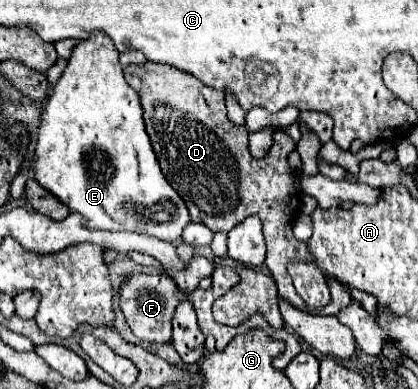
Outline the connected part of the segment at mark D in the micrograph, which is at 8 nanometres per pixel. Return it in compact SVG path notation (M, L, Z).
M158 62L130 64L124 68L124 76L140 96L146 132L152 140L152 148L158 156L162 172L186 202L192 222L206 224L214 232L228 232L234 224L248 218L250 214L260 216L268 248L266 266L276 280L278 298L286 300L302 312L324 316L336 316L342 308L346 308L352 302L350 288L338 280L328 280L332 294L328 306L320 310L306 308L302 298L296 294L286 270L288 262L292 260L310 260L306 244L298 242L292 234L292 218L298 206L298 202L292 202L298 192L294 192L294 170L288 166L288 154L296 148L292 138L284 130L276 130L266 156L254 158L248 150L246 126L234 126L226 118L222 90L212 90L196 76Z

